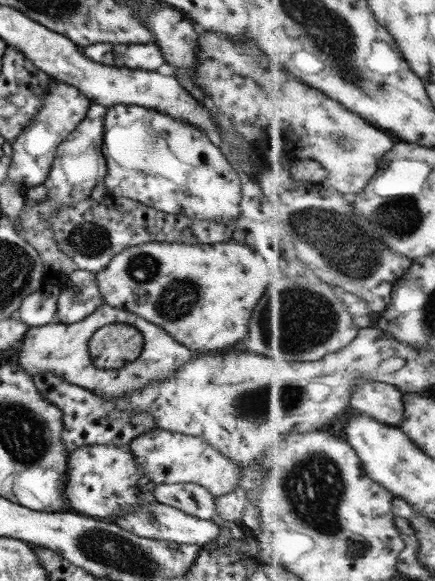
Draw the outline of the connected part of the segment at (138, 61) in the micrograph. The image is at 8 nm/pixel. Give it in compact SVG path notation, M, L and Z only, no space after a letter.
M95 43L80 49L89 60L107 67L151 72L164 63L160 48L153 43Z

